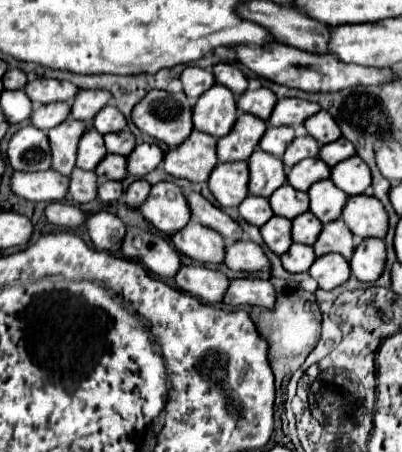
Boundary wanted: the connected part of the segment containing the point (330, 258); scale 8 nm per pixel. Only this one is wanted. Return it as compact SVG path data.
M332 253L332 255L318 257L308 273L310 273L310 277L314 277L318 281L320 289L334 289L348 281L350 265L344 257Z

